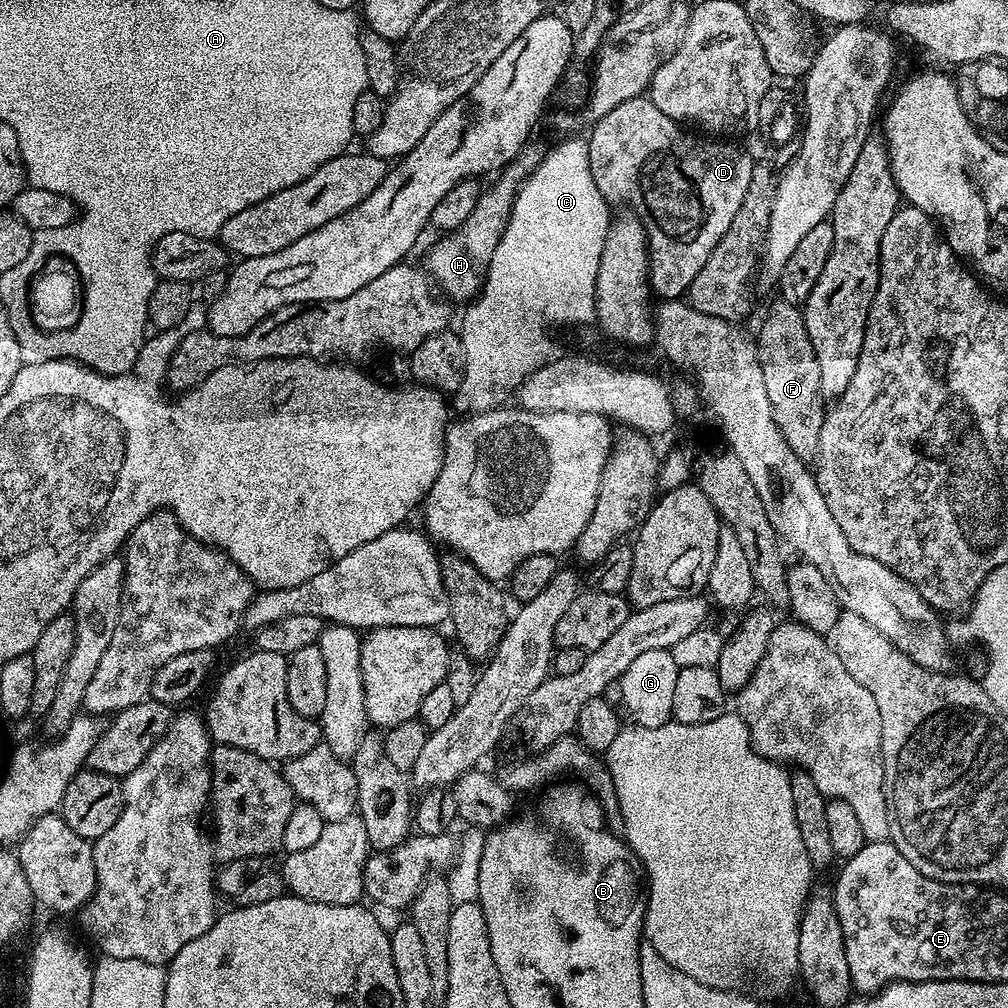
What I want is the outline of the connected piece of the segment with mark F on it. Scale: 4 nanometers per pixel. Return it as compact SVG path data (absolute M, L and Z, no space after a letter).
M783 298L777 301L760 324L756 349L774 422L786 440L786 446L790 446L800 460L808 462L815 457L826 411L818 386L818 358L814 346L810 346L810 334L806 334L803 311Z

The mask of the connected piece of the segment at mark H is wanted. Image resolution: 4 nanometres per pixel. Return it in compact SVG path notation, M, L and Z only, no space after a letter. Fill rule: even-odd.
M535 142L525 144L520 153L493 179L497 180L489 188L485 187L481 191L470 218L466 218L466 222L462 222L462 226L456 231L441 235L440 241L429 250L427 275L449 301L468 302L481 291L488 263L492 261L494 250L504 233L504 228L508 225L509 217L512 216L512 207L516 201L516 194L520 191L520 185L544 161L545 155L545 149L540 149Z

